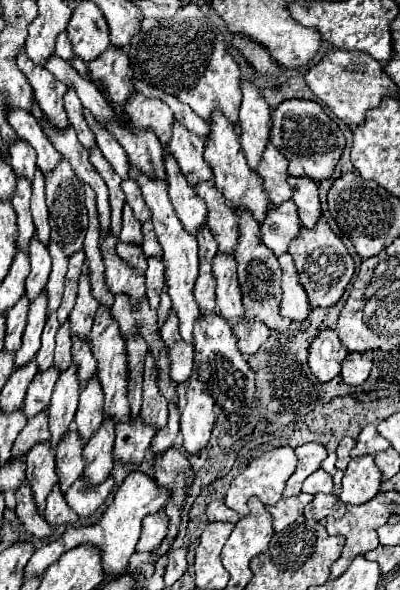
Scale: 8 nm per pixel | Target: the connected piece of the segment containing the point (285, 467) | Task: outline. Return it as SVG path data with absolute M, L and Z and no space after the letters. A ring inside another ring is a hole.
M277 447L273 451L263 453L261 457L253 459L241 475L237 475L233 479L233 483L231 483L231 487L229 487L227 495L225 495L225 503L233 511L237 511L241 517L247 515L247 499L253 497L253 495L257 495L265 505L277 503L281 499L281 493L283 493L283 487L285 487L287 479L295 471L295 465L297 465L297 457L295 457L295 451L291 447Z

